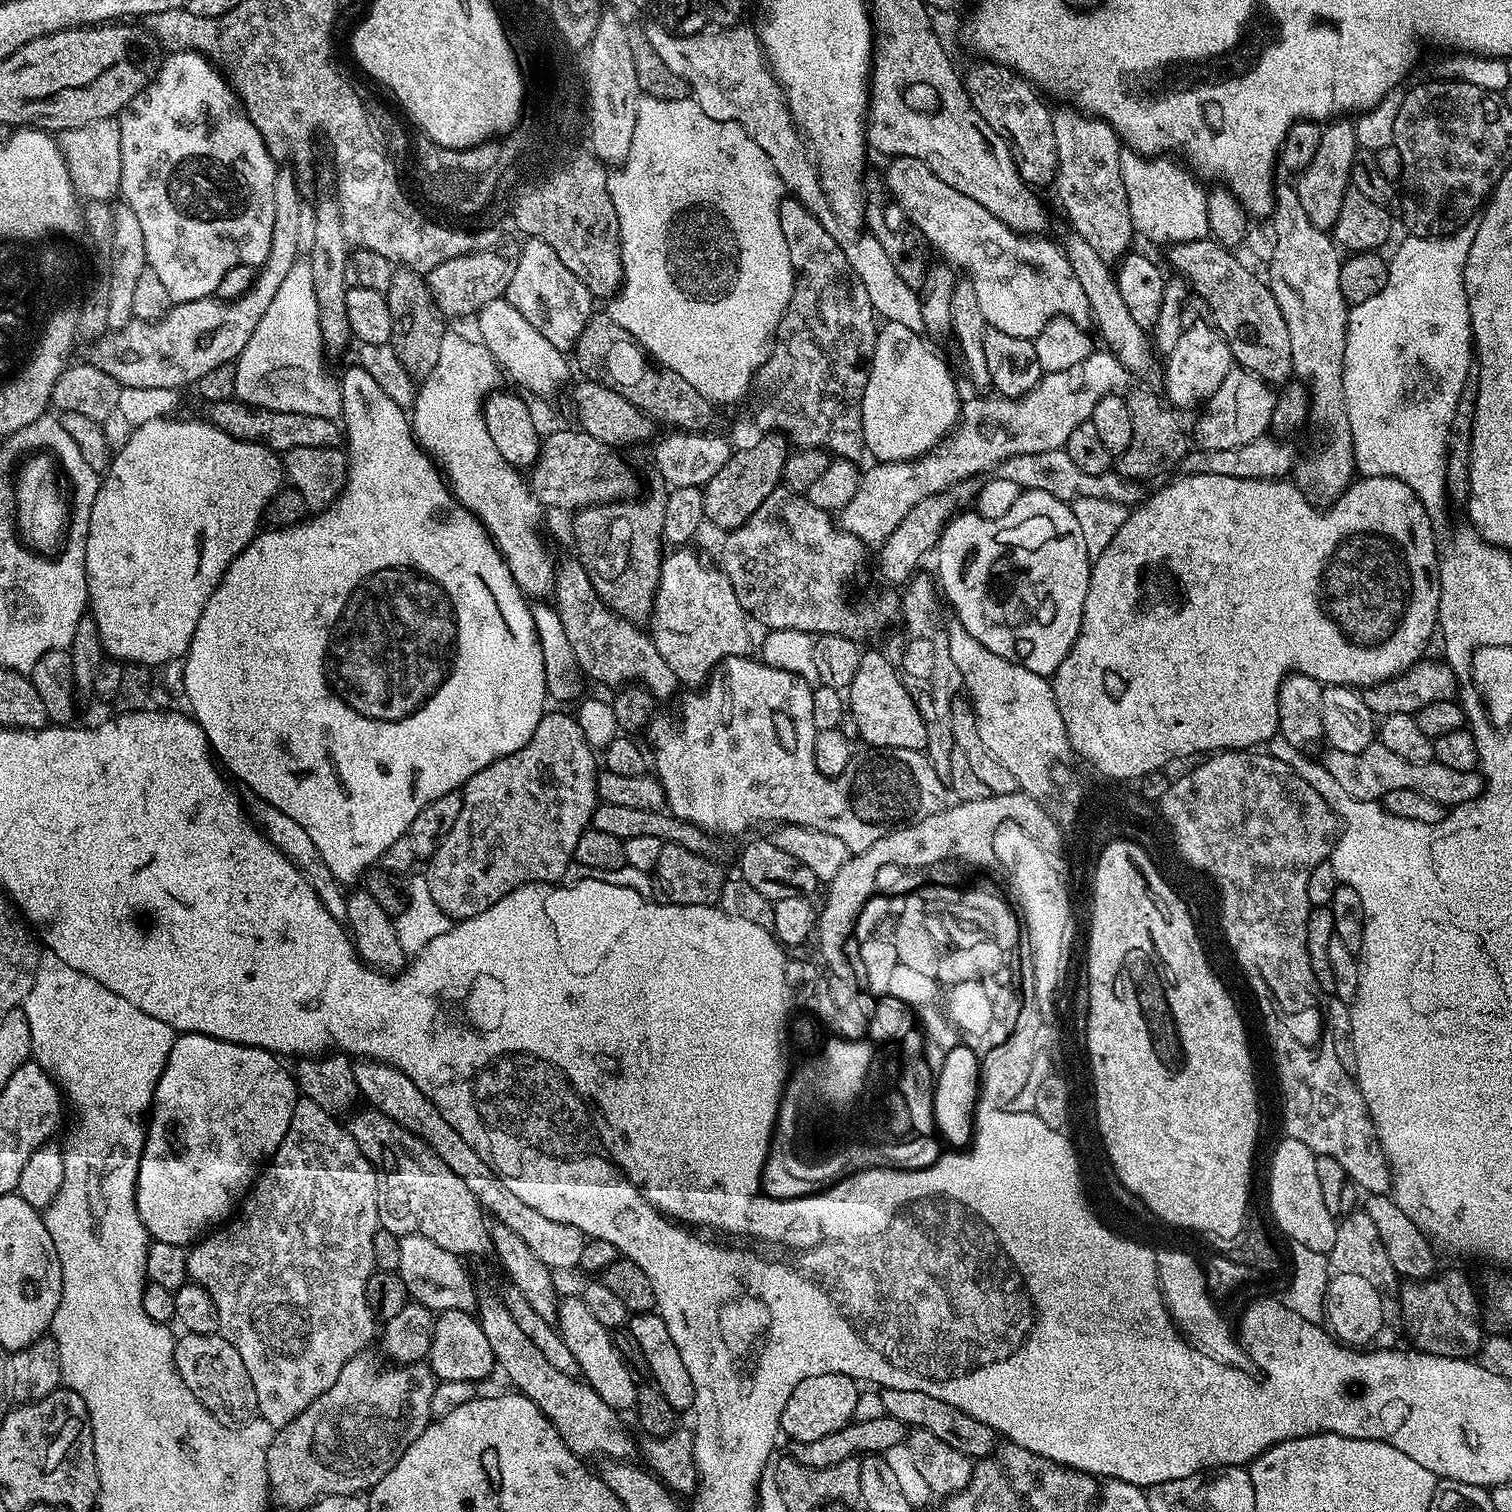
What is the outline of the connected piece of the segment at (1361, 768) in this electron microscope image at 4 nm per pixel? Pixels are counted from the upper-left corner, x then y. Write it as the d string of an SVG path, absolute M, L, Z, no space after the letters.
M1373 742L1358 754L1328 750L1328 753L1322 757L1322 763L1325 770L1334 777L1334 782L1338 782L1338 786L1342 786L1342 790L1346 790L1350 798L1359 800L1380 802L1392 790L1415 790L1445 808L1453 808L1472 801L1486 788L1483 775L1477 771L1451 769L1450 766L1444 766L1435 760L1426 763L1410 762L1397 756L1379 742Z

